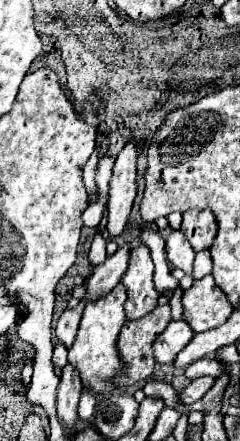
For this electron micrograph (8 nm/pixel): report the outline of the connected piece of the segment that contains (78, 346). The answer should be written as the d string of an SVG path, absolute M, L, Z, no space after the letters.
M119 282L113 288L113 292L101 296L101 300L85 304L75 342L69 348L69 362L79 370L83 384L89 386L95 394L109 396L111 390L115 390L109 378L113 378L117 370L121 368L121 360L117 354L117 336L119 336L121 326L125 324L125 312L123 312L125 298L127 298L125 286Z

